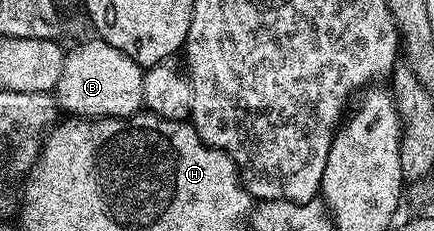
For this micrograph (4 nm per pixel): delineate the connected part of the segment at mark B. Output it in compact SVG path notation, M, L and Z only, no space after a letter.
M91 37L91 42L66 50L64 72L56 87L59 111L80 118L129 118L143 109L143 67L137 66L124 52L112 48L101 38Z

